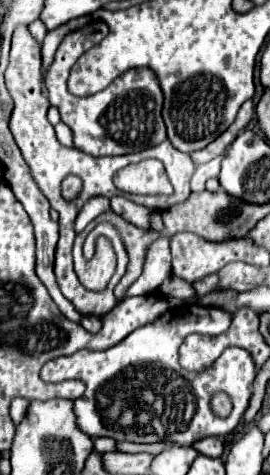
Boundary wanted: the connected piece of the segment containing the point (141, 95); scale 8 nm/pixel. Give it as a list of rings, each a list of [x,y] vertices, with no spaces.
[[[92,20],[86,26],[64,36],[58,46],[54,66],[46,74],[46,90],[52,106],[60,110],[62,122],[74,132],[74,146],[90,156],[118,156],[146,150],[150,146],[166,140],[166,126],[162,120],[162,90],[152,70],[148,68],[130,69],[120,74],[106,90],[92,96],[78,98],[68,92],[68,76],[78,58],[92,46],[100,44],[106,36],[106,24],[102,20]]]

